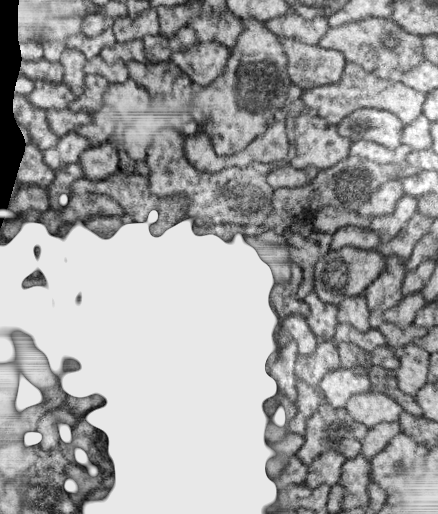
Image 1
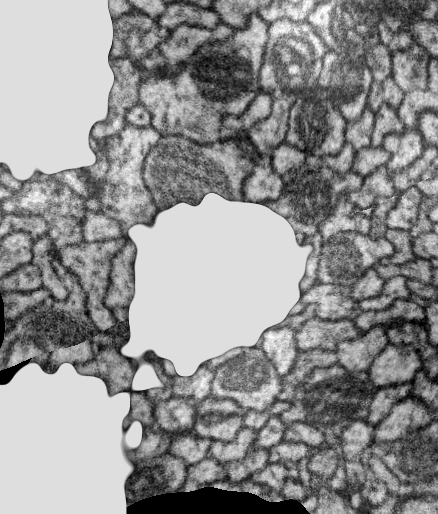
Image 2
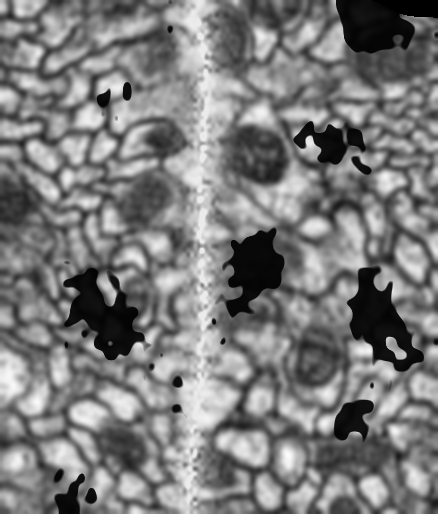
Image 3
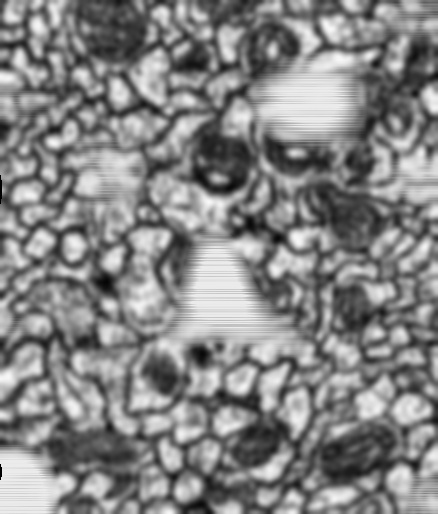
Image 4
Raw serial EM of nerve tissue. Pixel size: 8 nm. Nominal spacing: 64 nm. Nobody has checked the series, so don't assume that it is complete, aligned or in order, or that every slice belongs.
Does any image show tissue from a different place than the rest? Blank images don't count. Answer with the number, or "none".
none

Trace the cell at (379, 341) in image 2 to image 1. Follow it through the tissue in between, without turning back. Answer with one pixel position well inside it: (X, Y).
(337, 388)

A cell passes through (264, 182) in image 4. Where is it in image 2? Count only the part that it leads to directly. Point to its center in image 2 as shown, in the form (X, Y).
(262, 107)

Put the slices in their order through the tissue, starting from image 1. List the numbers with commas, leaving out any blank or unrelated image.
1, 3, 4, 2

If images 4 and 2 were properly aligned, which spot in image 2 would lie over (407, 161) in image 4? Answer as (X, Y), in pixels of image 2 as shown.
(353, 127)

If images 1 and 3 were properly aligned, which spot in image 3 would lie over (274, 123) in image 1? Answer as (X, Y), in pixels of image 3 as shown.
(237, 183)

